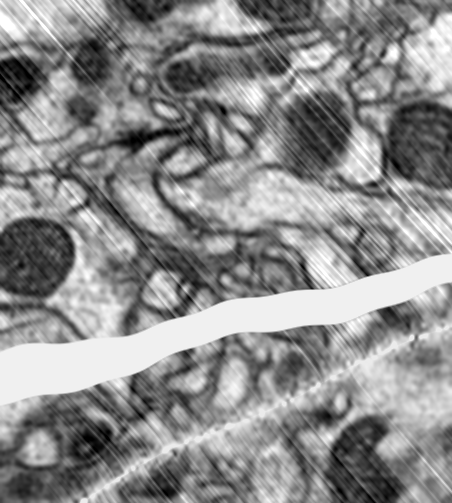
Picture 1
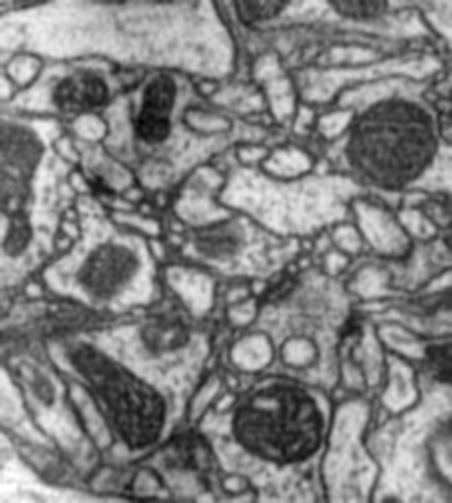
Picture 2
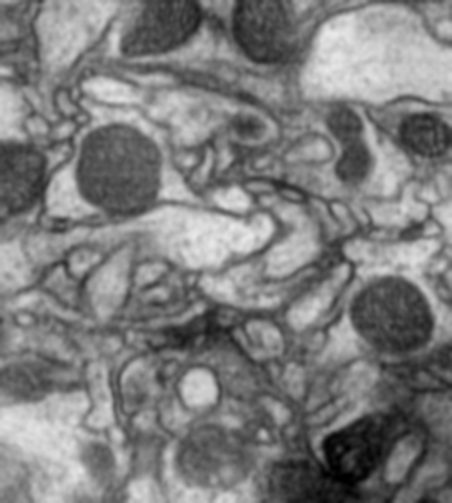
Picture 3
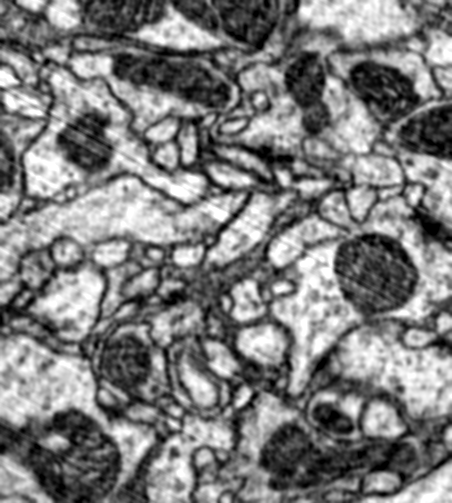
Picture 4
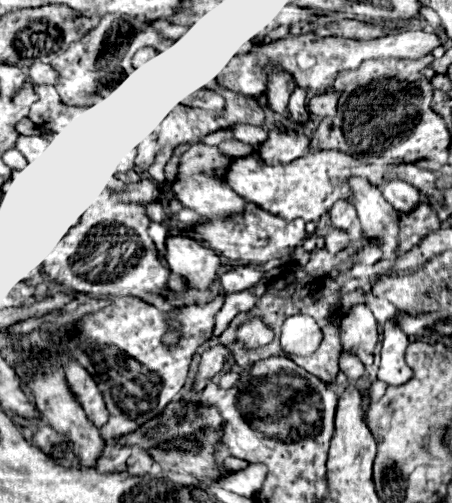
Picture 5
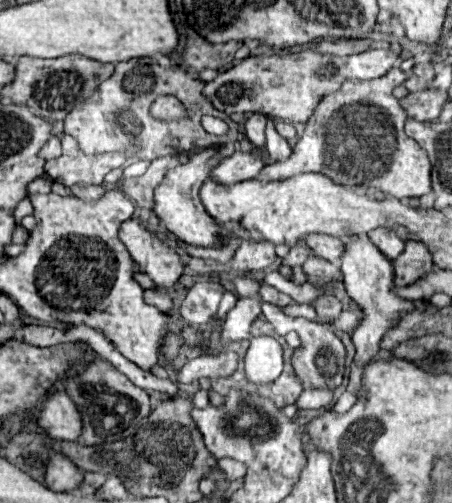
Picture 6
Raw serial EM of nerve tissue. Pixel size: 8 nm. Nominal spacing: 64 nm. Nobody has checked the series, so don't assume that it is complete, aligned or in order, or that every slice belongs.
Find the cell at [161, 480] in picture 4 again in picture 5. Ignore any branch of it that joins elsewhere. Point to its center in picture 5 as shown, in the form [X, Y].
[282, 417]

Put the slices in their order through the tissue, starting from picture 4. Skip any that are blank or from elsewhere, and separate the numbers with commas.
4, 1, 6, 3, 5, 2

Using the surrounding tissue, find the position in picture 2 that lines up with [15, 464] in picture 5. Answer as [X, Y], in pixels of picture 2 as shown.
[10, 477]

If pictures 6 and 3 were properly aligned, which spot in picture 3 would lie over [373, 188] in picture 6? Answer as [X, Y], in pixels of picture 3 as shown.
[101, 213]

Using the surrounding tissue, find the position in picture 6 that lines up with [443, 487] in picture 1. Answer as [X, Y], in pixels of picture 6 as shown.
[445, 486]

